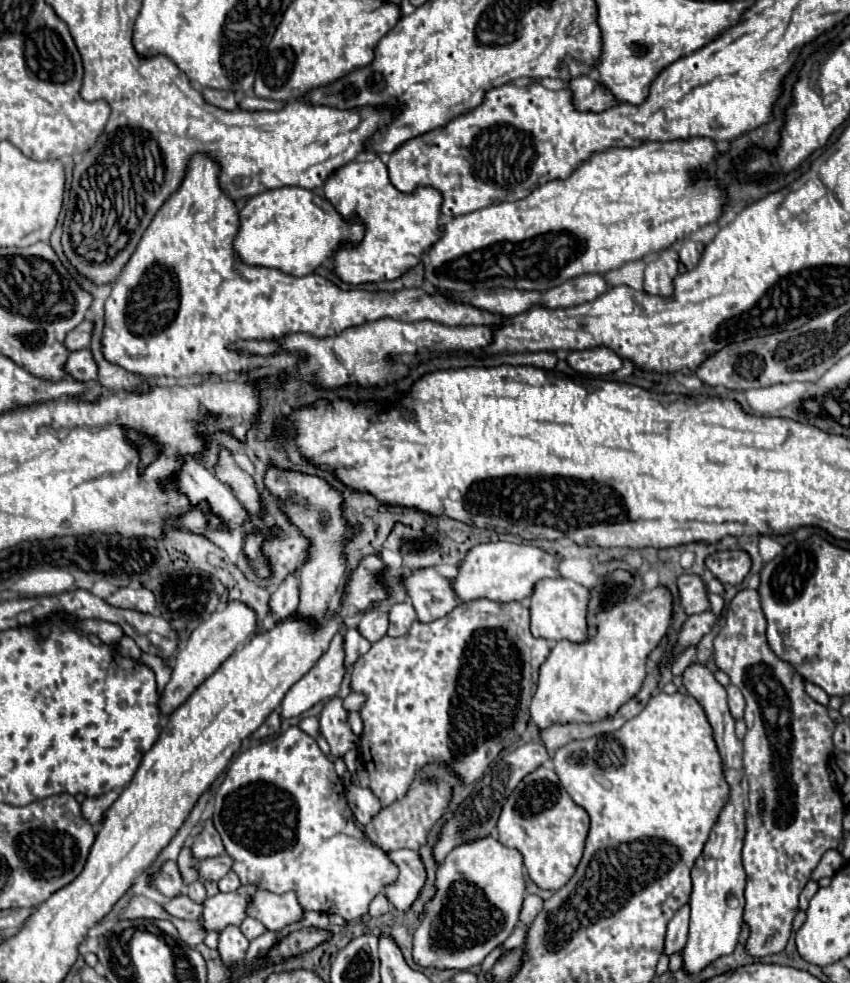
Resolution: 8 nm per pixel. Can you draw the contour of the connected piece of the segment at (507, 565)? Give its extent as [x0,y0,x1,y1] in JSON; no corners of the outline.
[453,542,557,602]

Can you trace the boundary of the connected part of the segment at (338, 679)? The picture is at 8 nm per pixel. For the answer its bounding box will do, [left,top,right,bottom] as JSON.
[283,632,345,718]

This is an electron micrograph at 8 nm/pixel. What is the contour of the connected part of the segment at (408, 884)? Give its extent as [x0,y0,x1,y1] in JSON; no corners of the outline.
[385,850,427,912]

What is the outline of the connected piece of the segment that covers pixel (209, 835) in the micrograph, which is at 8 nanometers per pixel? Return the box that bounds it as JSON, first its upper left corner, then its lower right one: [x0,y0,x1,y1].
[191,822,225,860]

